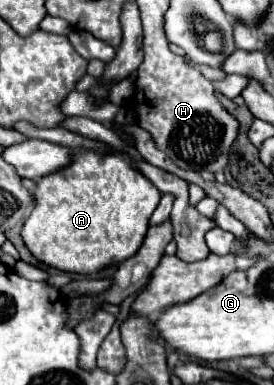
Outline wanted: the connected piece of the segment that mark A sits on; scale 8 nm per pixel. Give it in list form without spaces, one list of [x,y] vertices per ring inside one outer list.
[[[75,151],[73,163],[67,169],[45,175],[39,181],[35,191],[35,207],[25,221],[21,235],[27,249],[43,265],[67,273],[93,275],[109,265],[123,263],[137,253],[149,229],[149,217],[155,211],[159,199],[161,193],[155,189],[155,185],[147,181],[123,153],[99,155],[89,151]]]

